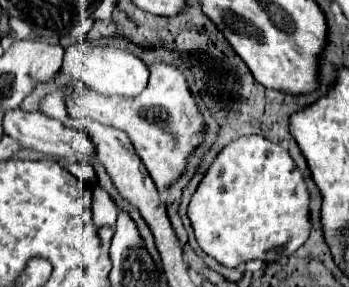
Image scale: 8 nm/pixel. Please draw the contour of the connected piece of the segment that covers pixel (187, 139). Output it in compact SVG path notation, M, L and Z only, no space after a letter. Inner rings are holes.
M156 62L156 64L150 64L148 70L150 70L148 86L136 98L104 96L100 92L94 92L88 86L82 88L82 82L58 70L50 80L38 82L34 90L22 100L20 108L24 112L40 112L40 100L46 94L58 88L68 88L68 96L66 96L68 116L70 118L92 116L96 122L104 126L112 126L126 132L138 156L142 158L148 174L152 176L158 192L164 192L166 188L170 188L172 182L176 182L184 174L188 158L198 146L202 146L204 134L206 134L206 122L190 94L190 86L184 74L176 66L168 62Z

